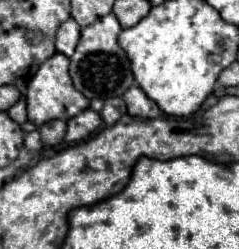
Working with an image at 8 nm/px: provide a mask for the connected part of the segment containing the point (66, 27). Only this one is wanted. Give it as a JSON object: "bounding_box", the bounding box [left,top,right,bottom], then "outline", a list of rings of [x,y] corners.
{"bounding_box":[56,18,80,56],"outline":[[[70,18],[70,20],[66,20],[58,28],[58,34],[56,34],[56,50],[62,52],[62,54],[66,54],[66,56],[72,56],[78,40],[80,40],[80,26]]]}

